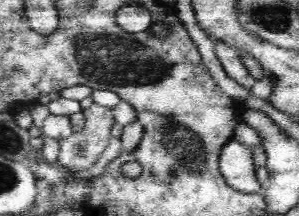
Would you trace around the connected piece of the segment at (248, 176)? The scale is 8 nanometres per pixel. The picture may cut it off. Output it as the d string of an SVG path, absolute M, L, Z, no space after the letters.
M232 139L223 147L219 159L220 172L233 189L249 193L265 192L264 185L257 181L256 166L249 146Z

